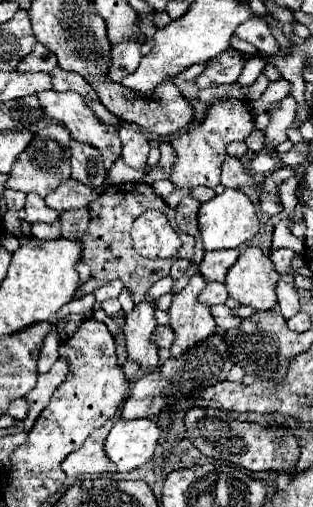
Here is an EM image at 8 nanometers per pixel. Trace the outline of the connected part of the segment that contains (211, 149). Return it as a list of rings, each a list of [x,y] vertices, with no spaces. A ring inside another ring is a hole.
[[[222,98],[208,106],[204,120],[196,126],[196,130],[186,130],[172,140],[172,146],[178,154],[174,170],[170,174],[170,182],[178,188],[194,188],[194,186],[210,186],[216,188],[220,184],[220,166],[224,162],[226,146],[234,140],[246,140],[254,130],[254,114],[250,110],[250,100],[238,98]]]

